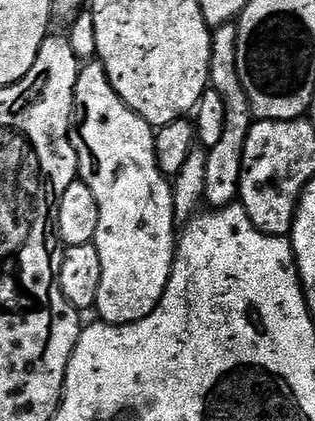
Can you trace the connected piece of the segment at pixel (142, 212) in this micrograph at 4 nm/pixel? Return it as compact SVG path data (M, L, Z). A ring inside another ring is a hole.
M97 59L91 60L79 68L78 78L76 79L76 91L74 92L74 116L72 118L70 142L74 145L74 150L78 156L78 177L88 187L88 191L92 191L92 195L96 195L96 203L98 204L98 226L96 227L96 235L92 243L100 255L100 291L96 295L94 303L96 313L102 316L99 318L107 325L127 325L128 323L136 323L140 319L152 315L152 311L156 311L156 307L168 287L168 279L174 266L174 251L176 248L176 229L174 233L174 228L176 228L174 220L174 190L166 174L158 167L158 156L154 151L154 135L155 130L150 124L140 115L136 115L136 111L132 111L132 107L128 107L116 95L116 91L108 83L108 75L104 71L104 67Z

